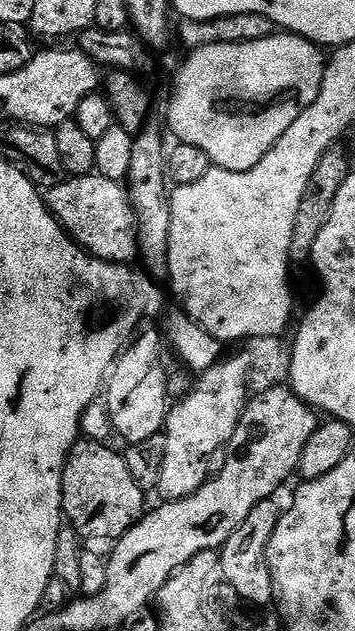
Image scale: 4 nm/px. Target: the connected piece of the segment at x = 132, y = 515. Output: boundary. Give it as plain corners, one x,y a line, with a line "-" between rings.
80,438
67,454
63,470
63,514
80,540
120,539
145,514
145,492
133,481
129,465
122,454
98,439

